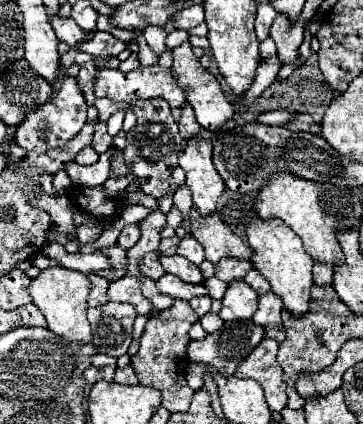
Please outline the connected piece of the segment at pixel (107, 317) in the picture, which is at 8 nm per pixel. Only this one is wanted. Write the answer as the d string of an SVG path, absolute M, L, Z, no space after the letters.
M107 302L87 310L93 330L93 346L107 356L123 356L131 344L135 308L123 302Z

